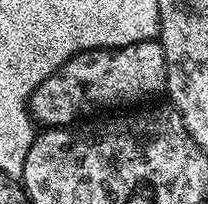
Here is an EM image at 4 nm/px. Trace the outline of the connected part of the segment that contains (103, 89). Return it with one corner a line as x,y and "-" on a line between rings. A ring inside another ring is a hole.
158,40
142,41
132,45
122,45
116,49
90,49
87,53
78,53
67,62
45,83
37,87
31,96
31,116
43,127
66,127
76,120
75,113
83,113
86,109
99,109
102,105
127,105
130,101
143,101
146,97
162,94
167,88
167,60
165,51

